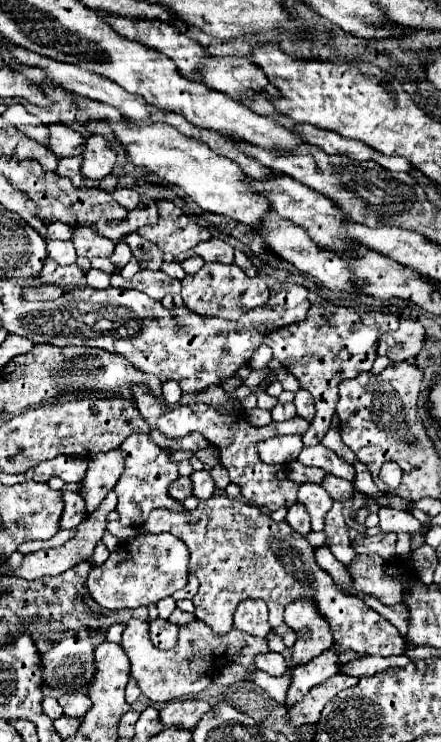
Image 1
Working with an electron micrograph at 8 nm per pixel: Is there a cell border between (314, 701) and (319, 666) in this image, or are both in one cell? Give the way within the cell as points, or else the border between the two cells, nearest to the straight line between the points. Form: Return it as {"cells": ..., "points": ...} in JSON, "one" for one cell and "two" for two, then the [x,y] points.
{"cells":"two","points":[[300,702],[303,701],[306,693],[313,690],[316,685],[339,674]]}

